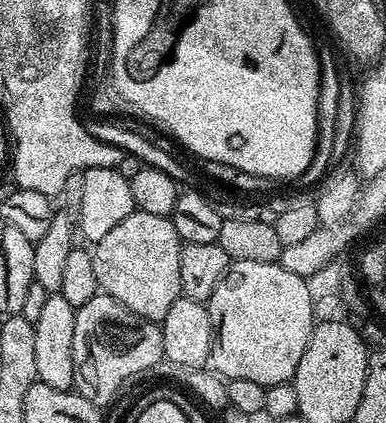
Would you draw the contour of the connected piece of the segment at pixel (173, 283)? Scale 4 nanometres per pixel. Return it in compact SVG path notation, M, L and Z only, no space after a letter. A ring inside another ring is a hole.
M137 210L128 214L124 222L116 222L116 227L108 230L108 234L104 234L104 238L93 245L92 266L96 270L99 289L145 320L161 322L164 314L168 314L172 307L172 302L176 302L182 295L182 246L171 217Z

